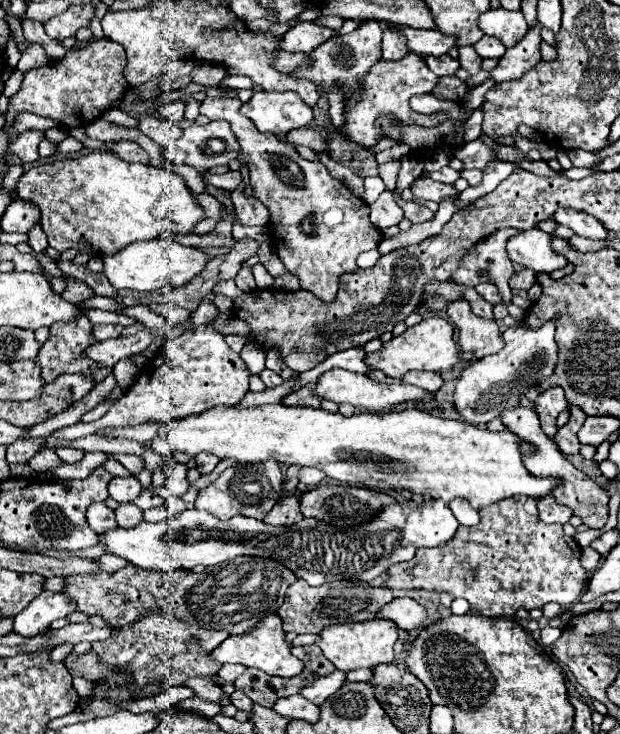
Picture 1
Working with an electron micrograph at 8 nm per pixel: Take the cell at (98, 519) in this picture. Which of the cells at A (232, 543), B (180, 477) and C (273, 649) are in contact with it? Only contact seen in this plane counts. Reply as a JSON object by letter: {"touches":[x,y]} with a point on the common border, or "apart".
{"A":{"touches":[109,530]},"B":"apart","C":"apart"}

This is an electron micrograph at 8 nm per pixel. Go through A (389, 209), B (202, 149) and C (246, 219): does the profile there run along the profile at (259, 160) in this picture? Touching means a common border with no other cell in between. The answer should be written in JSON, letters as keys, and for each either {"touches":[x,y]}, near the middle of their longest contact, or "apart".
{"A":{"touches":[371,220]},"B":{"touches":[232,131]},"C":{"touches":[266,208]}}

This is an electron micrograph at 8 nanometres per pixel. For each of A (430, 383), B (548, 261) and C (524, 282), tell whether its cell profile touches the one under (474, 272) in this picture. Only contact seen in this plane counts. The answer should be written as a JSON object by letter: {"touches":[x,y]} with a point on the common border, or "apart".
{"A":"apart","B":{"touches":[507,252]},"C":{"touches":[511,278]}}

